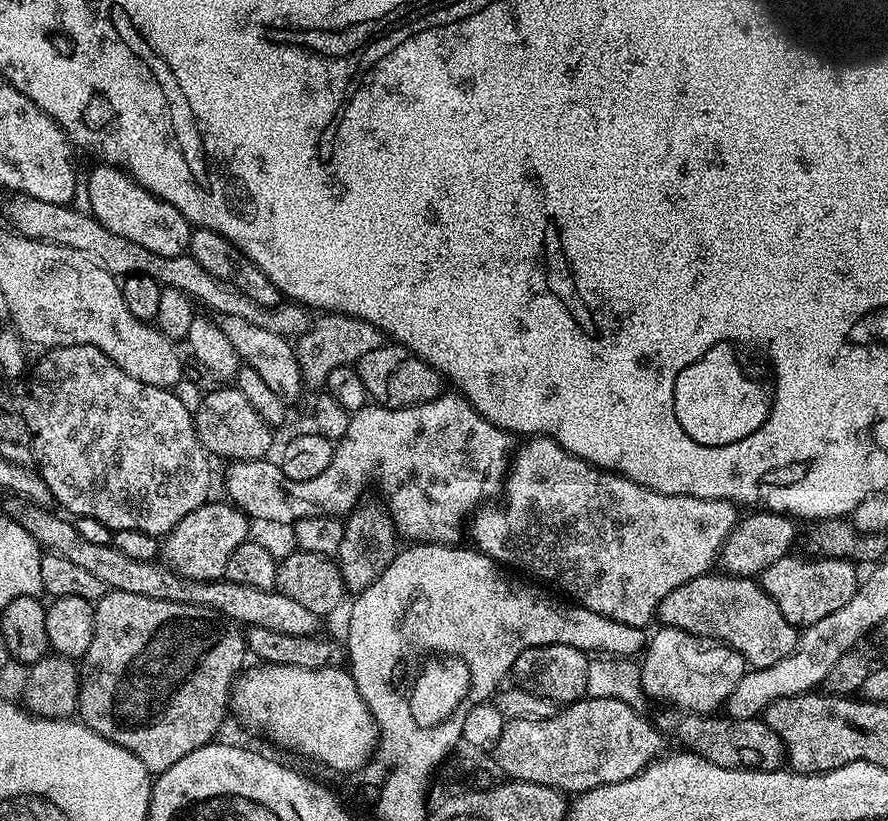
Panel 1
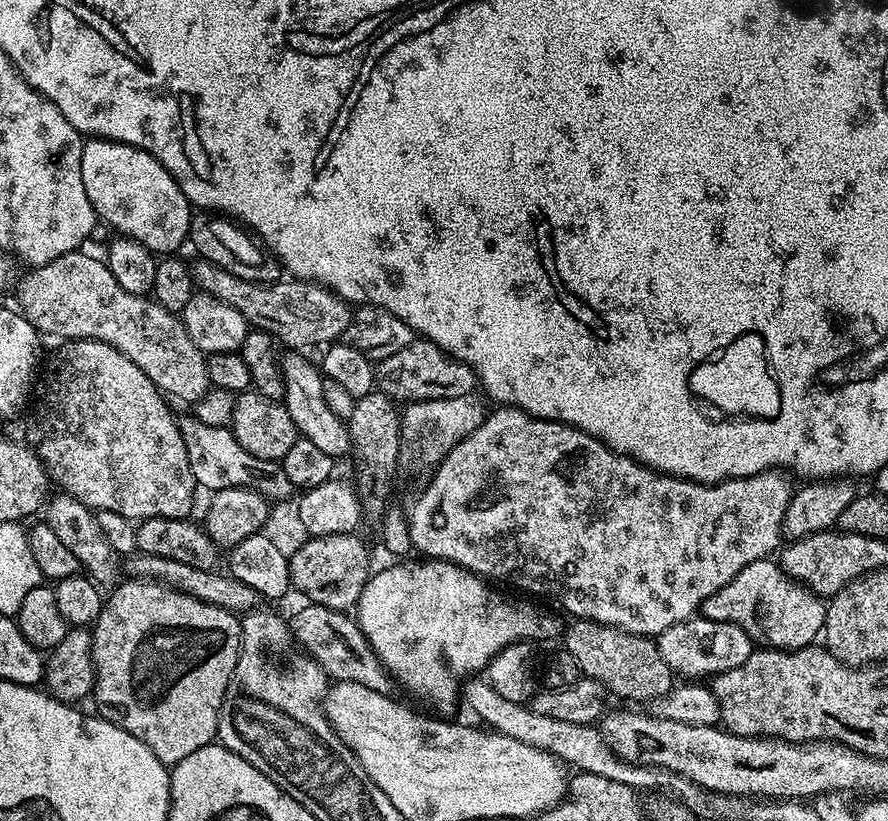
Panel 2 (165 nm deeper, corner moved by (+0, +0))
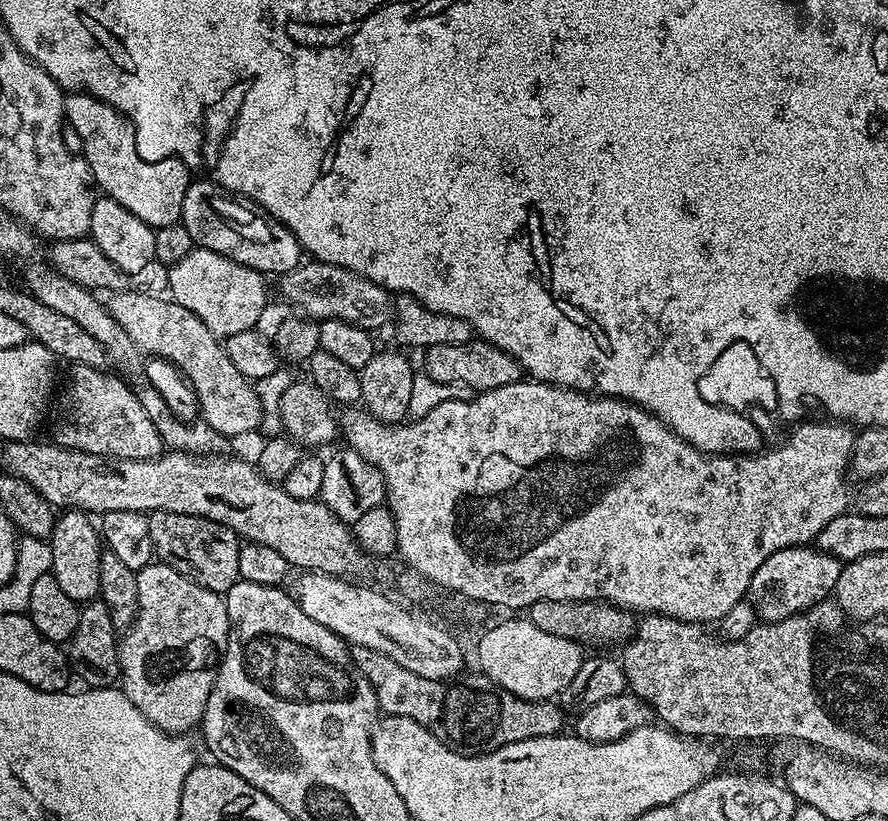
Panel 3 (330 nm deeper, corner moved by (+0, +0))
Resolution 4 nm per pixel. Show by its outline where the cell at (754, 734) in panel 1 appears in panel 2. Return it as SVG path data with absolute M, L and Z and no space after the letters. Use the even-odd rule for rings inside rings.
M576 618L571 623L562 632L563 651L572 655L587 679L597 680L611 695L613 692L624 700L651 702L674 687L672 668L666 666L666 658L662 658L653 637L630 634L593 620Z

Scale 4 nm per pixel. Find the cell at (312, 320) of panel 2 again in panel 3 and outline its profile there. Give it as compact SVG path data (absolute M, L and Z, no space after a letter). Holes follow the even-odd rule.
M321 260L301 262L293 272L283 273L279 280L279 295L310 320L341 320L369 330L377 330L376 328L382 327L383 324L393 323L393 293L370 282L370 278L362 278L358 273L342 266L334 266Z

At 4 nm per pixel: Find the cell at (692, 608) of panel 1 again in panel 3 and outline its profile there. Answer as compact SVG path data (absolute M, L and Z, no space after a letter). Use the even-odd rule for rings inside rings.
M812 546L778 550L778 554L770 554L758 566L758 574L754 574L748 587L747 599L755 606L761 621L773 624L829 599L836 591L841 567L841 561Z

